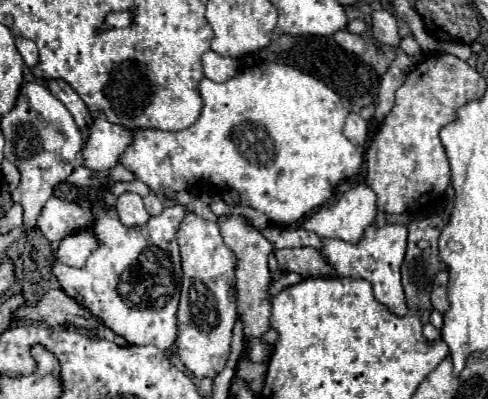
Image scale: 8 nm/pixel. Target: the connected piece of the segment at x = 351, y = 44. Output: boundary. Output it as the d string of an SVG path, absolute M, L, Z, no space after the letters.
M338 31L338 33L334 35L334 39L336 39L336 43L338 43L342 49L346 49L346 51L350 51L350 53L354 53L354 55L362 55L362 53L366 51L366 43L364 43L362 35L348 33L348 31Z

